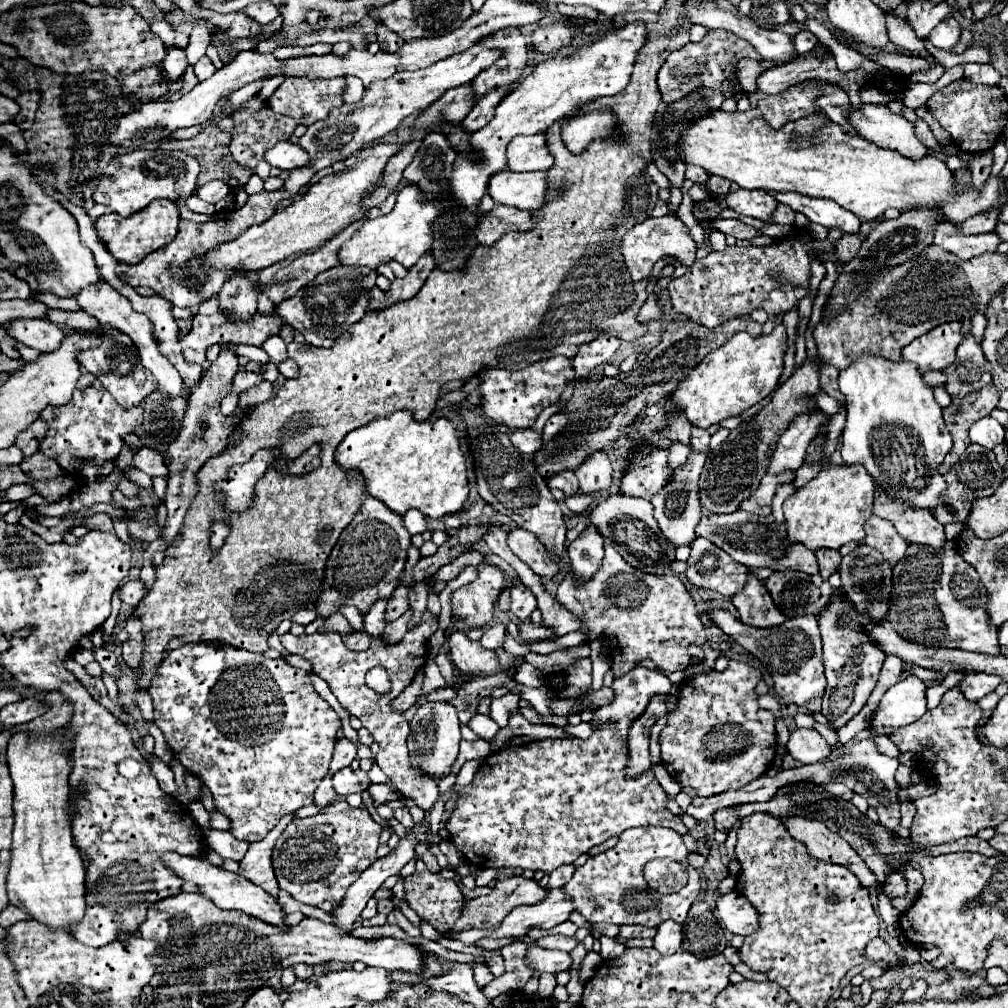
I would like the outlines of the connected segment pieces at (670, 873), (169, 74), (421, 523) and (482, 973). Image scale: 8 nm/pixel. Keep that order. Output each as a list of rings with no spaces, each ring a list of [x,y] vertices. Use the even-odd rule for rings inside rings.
[[[670,858],[654,859],[643,870],[645,880],[650,888],[656,888],[662,894],[678,892],[688,882],[684,866]]]
[[[172,50],[159,66],[163,69],[168,81],[177,81],[186,70],[186,56],[184,56],[184,50]]]
[[[410,510],[404,516],[404,524],[410,534],[422,534],[426,530],[426,518],[418,510]]]
[[[482,958],[470,962],[470,966],[474,968],[474,978],[476,978],[476,984],[478,984],[480,988],[484,988],[486,984],[490,984],[490,982],[494,980],[494,974],[490,972],[488,964],[486,964]]]

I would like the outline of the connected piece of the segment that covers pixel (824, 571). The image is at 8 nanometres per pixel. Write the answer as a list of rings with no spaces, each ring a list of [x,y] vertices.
[[[818,550],[816,558],[818,558],[818,566],[820,566],[820,576],[824,580],[828,580],[834,572],[838,572],[838,566],[842,560],[838,550]]]

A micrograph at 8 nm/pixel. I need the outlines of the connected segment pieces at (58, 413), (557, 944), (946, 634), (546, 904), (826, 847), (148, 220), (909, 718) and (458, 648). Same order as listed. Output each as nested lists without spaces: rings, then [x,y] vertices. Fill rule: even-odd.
[[[86,372],[78,380],[78,394],[74,394],[68,404],[60,408],[48,406],[40,413],[40,418],[50,424],[48,436],[40,442],[40,452],[44,452],[48,458],[54,458],[56,454],[68,450],[76,458],[94,460],[98,466],[102,466],[106,460],[114,460],[120,454],[124,446],[122,434],[134,432],[142,426],[142,412],[142,406],[124,410],[100,384],[100,380]]]
[[[544,936],[540,940],[536,940],[536,944],[540,948],[554,948],[554,950],[564,950],[570,952],[576,948],[578,938],[576,936]]]
[[[948,540],[944,548],[910,544],[904,560],[894,566],[888,622],[902,638],[916,644],[962,648],[998,656],[998,628],[988,624],[986,602],[988,596],[976,570],[966,564],[960,552],[956,552],[956,544],[952,540]]]
[[[556,888],[538,904],[514,908],[490,936],[524,936],[528,928],[552,928],[566,922],[574,910],[564,888]]]
[[[788,816],[788,818],[782,818],[782,824],[794,840],[806,846],[812,858],[850,868],[858,876],[858,880],[864,884],[864,888],[868,888],[874,896],[882,890],[882,886],[876,884],[876,876],[870,872],[864,860],[852,850],[852,846],[842,836],[838,836],[836,832],[820,824],[820,820]]]
[[[154,200],[142,212],[136,212],[130,218],[122,218],[120,214],[104,214],[96,220],[96,232],[100,232],[100,240],[116,260],[126,264],[138,264],[150,252],[170,244],[178,234],[178,206],[172,200]]]
[[[908,676],[904,682],[888,688],[878,704],[874,726],[880,734],[890,736],[896,728],[908,726],[926,714],[924,682],[916,676]]]
[[[452,630],[448,636],[450,658],[454,666],[466,676],[488,676],[498,670],[498,656],[494,650],[482,648],[480,642],[470,640],[464,632]]]

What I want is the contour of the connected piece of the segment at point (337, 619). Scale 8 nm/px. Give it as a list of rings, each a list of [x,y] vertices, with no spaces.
[[[336,612],[336,614],[332,614],[326,622],[324,622],[324,626],[322,628],[318,628],[318,632],[340,632],[340,634],[352,634],[354,632],[354,628],[348,624],[348,620],[340,614],[340,612]]]

